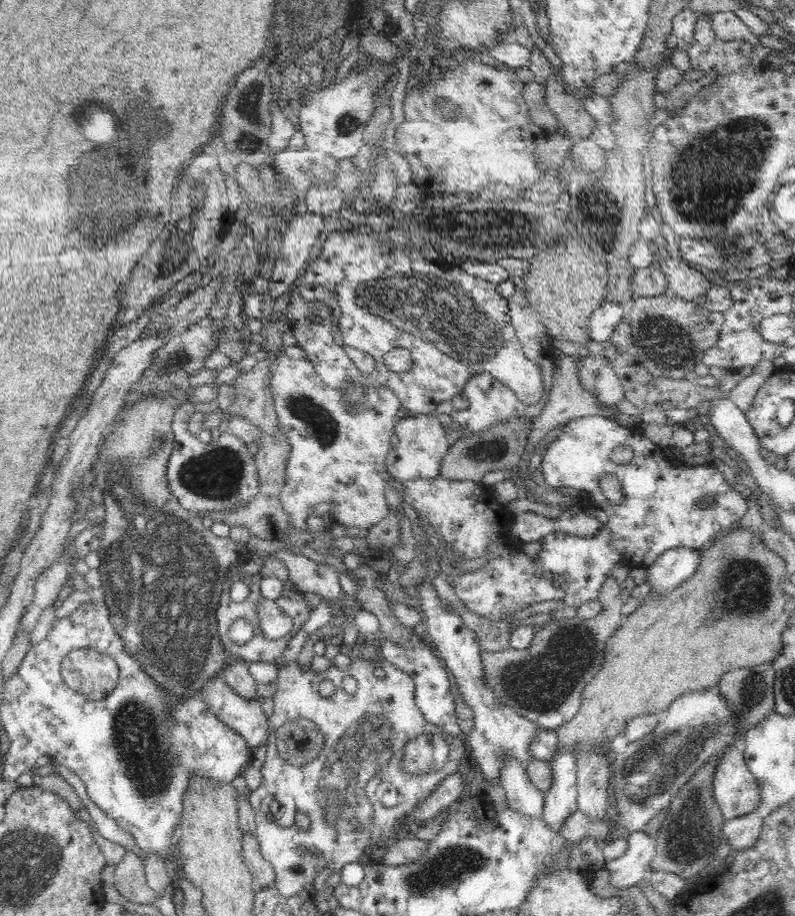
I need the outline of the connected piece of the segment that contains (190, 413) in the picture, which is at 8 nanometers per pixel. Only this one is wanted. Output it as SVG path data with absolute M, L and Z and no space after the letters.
M192 402L182 403L176 410L172 430L172 449L166 471L168 488L182 508L189 512L206 514L208 511L226 511L248 504L258 496L260 481L255 457L250 455L246 442L234 433L222 431L218 440L204 444L190 433L195 414Z

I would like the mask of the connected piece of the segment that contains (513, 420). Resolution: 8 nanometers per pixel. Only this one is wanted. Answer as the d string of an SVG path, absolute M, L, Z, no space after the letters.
M524 415L510 417L507 421L494 423L485 431L474 433L469 437L459 439L442 458L440 464L440 475L444 478L459 481L474 481L480 483L486 472L491 470L510 470L512 480L522 484L522 479L518 475L520 456L524 454L527 446L527 438L533 429L533 420Z

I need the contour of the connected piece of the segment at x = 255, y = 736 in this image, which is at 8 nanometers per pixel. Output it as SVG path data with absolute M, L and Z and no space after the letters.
M221 676L202 686L199 694L204 696L210 712L244 737L249 747L266 745L270 727L259 698L247 699L236 694Z

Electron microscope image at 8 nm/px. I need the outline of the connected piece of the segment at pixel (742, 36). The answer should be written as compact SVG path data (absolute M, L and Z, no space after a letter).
M715 12L706 15L712 23L716 38L720 41L726 43L742 40L752 46L759 44L759 38L734 12Z

